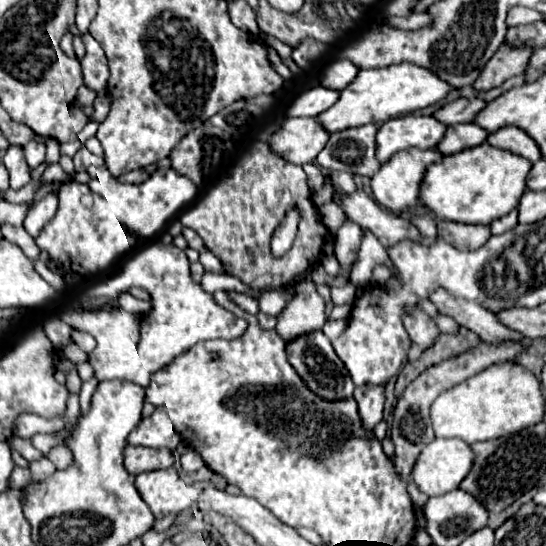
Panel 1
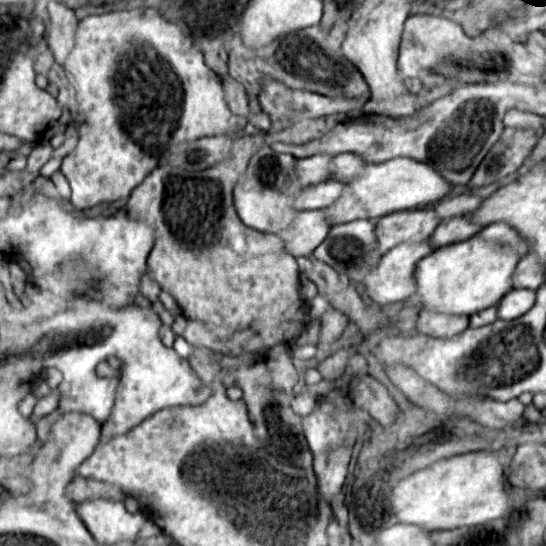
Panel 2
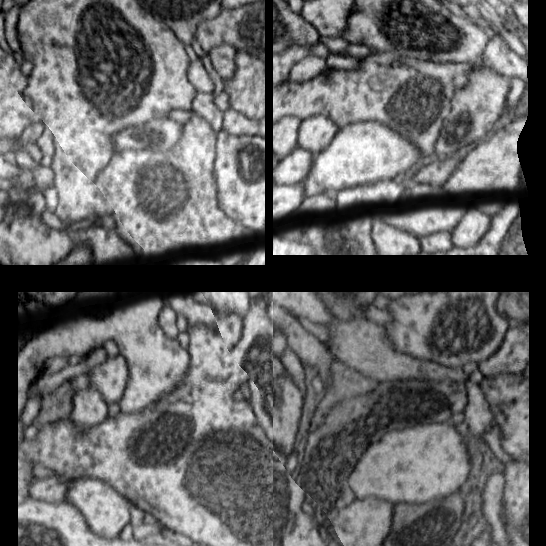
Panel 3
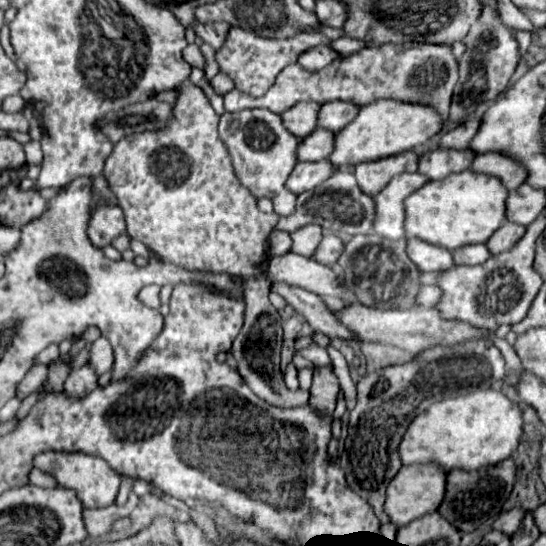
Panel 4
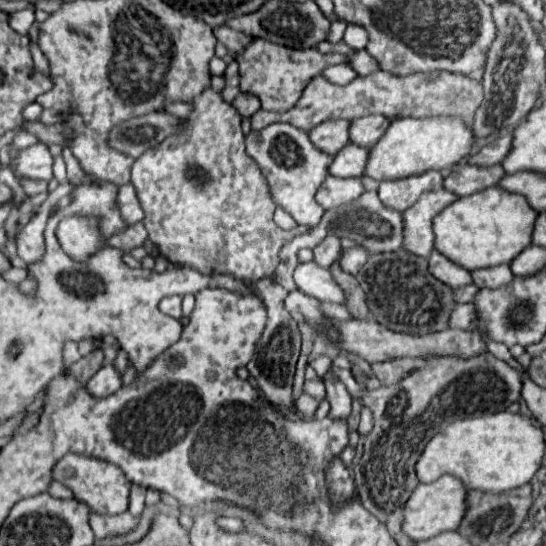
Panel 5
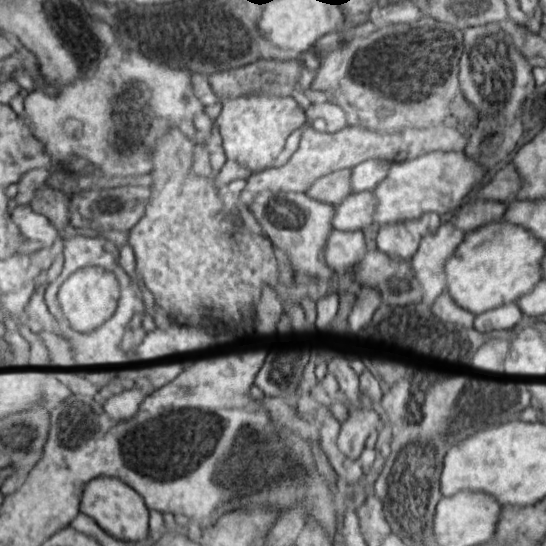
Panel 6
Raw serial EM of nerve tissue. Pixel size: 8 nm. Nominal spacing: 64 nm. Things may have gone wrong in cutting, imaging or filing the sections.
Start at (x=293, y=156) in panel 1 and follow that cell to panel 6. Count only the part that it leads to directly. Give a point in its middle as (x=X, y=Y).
(x=342, y=250)

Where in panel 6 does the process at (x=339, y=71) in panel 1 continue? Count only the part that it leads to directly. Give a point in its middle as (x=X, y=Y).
(x=369, y=175)

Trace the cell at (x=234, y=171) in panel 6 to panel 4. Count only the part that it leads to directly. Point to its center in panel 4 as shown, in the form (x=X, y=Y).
(x=225, y=85)

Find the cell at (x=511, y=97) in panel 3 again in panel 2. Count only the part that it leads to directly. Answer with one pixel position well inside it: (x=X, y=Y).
(x=545, y=144)

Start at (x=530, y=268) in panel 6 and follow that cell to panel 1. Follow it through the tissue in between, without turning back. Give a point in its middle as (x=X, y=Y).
(x=477, y=187)

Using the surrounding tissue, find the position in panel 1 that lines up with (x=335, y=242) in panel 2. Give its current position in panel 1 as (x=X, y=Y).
(x=338, y=145)

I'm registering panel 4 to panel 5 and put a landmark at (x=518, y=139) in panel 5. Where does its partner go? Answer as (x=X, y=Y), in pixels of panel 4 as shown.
(x=493, y=116)

